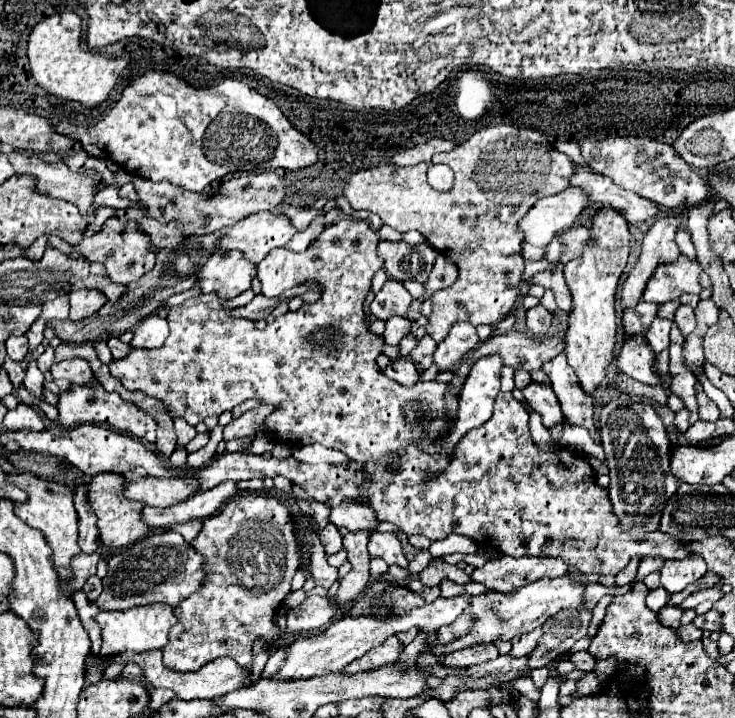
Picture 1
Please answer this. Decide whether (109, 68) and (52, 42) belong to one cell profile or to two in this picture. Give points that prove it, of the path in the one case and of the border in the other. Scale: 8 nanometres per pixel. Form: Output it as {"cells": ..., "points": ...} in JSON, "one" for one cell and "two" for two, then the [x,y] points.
{"cells":"one","points":[[80,56]]}

